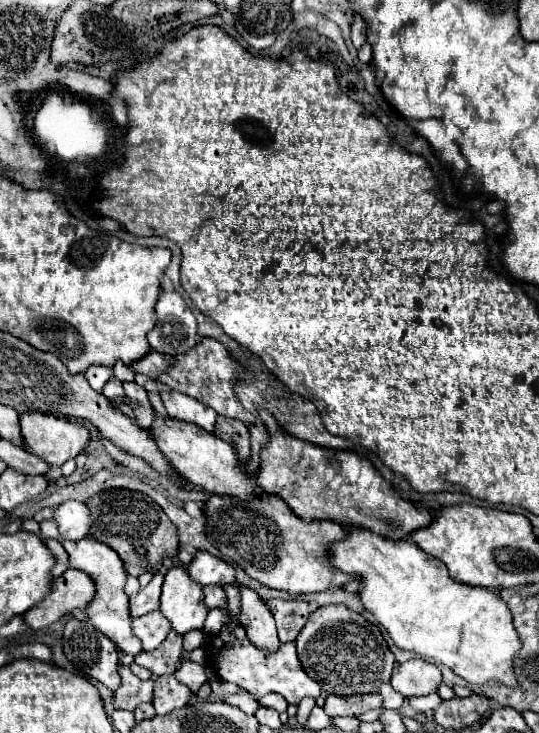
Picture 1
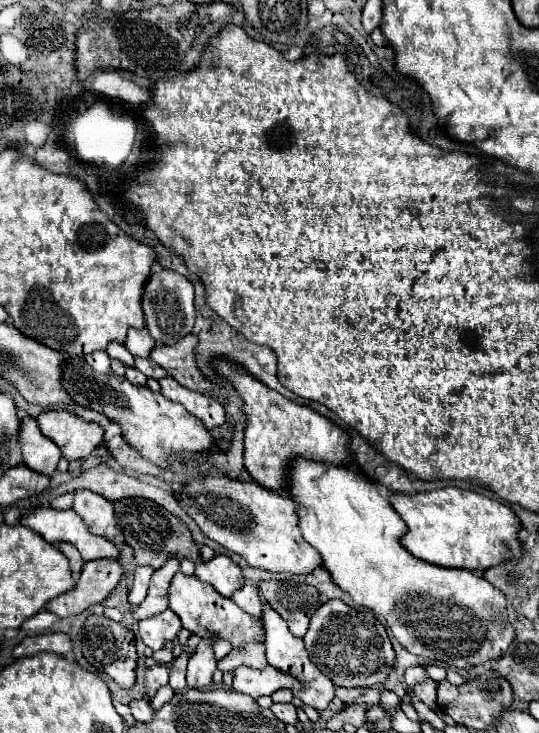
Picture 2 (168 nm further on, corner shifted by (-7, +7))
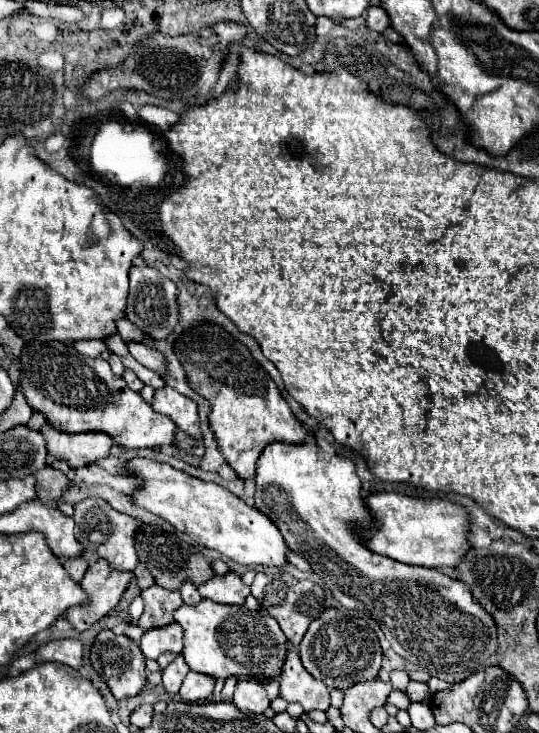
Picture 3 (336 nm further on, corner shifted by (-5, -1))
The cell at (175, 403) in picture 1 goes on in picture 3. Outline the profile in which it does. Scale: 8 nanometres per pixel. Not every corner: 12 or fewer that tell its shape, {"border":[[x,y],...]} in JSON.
{"border":[[170,386],[156,390],[152,408],[180,430],[202,438],[198,404]]}

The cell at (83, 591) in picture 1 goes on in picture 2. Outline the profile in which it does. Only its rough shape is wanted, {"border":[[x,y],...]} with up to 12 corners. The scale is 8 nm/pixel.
{"border":[[120,560],[86,562],[76,588],[48,602],[60,618],[106,600],[120,582]]}

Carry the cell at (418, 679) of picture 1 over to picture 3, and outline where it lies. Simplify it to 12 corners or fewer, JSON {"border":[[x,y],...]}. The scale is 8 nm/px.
{"border":[[408,682],[406,694],[412,702],[422,702],[430,692],[428,684]]}

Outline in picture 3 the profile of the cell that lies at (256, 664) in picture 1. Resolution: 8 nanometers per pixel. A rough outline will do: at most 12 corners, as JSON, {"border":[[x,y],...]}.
{"border":[[238,680],[232,702],[242,712],[262,714],[270,706],[254,680]]}

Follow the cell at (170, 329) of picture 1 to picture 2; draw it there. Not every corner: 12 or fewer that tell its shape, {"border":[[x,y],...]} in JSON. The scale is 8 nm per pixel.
{"border":[[156,268],[142,312],[156,342],[178,342],[194,326],[194,286]]}

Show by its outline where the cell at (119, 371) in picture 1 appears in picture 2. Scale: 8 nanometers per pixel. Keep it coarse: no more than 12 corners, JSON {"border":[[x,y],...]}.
{"border":[[110,342],[110,358],[134,366],[134,356],[122,344]]}

